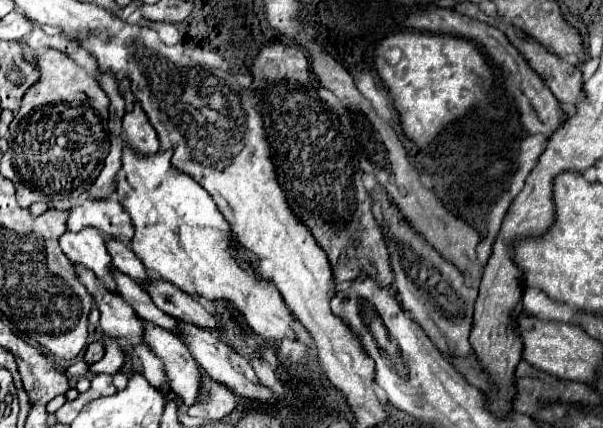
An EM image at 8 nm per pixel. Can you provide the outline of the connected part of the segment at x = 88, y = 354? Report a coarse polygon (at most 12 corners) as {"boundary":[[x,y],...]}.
{"boundary":[[103,342],[87,346],[83,358],[93,364],[105,354]]}

